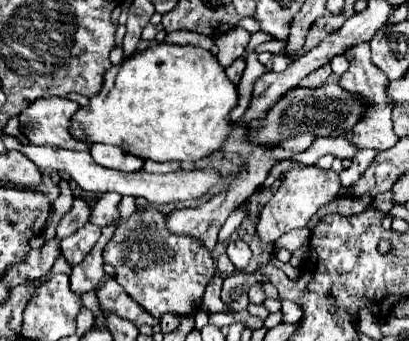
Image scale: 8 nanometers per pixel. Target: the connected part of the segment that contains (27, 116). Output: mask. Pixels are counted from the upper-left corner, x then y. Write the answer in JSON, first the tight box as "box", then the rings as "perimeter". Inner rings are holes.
{"box":[18,99,90,151],"perimeter":[[[38,99],[18,115],[20,133],[34,145],[88,151],[90,145],[76,141],[68,131],[70,117],[76,113],[76,109],[78,103],[70,99]]]}

